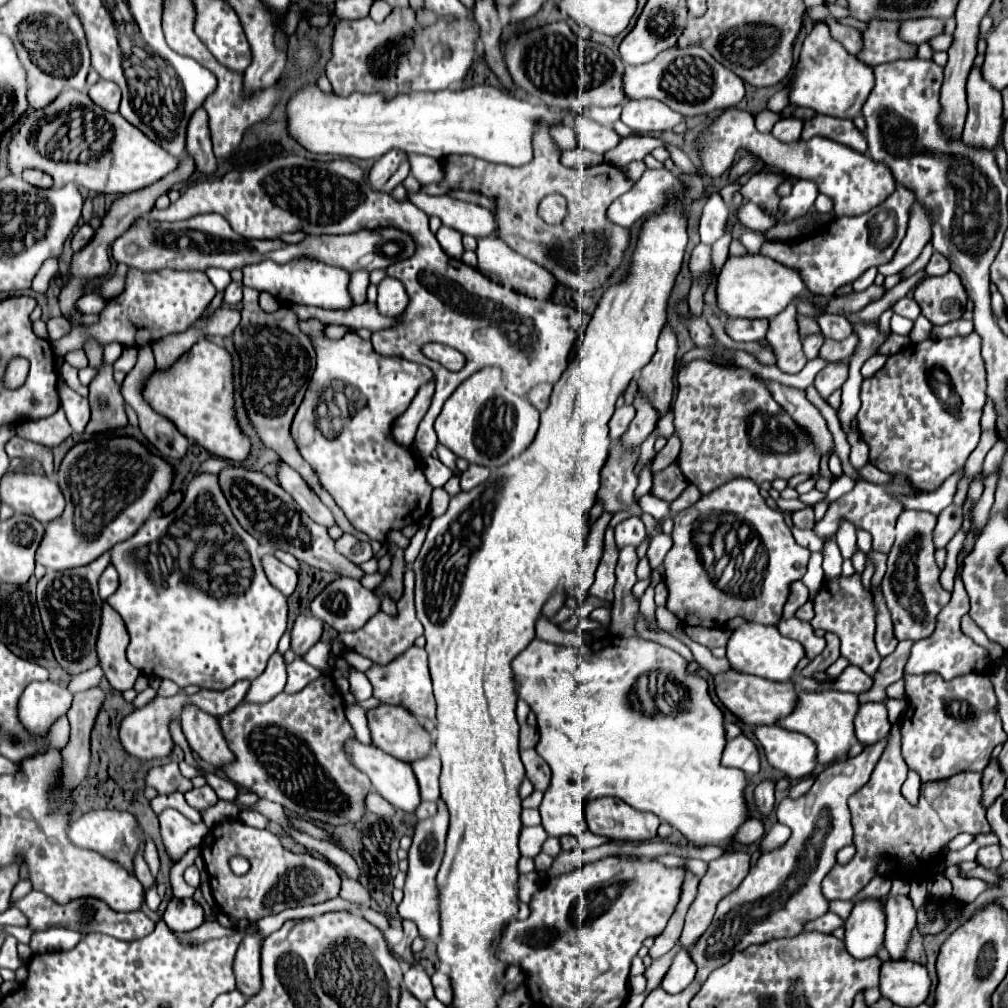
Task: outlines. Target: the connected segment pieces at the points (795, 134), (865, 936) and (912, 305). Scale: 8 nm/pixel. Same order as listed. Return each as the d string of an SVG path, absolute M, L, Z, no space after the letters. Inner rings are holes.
M779 118L777 124L773 126L773 136L775 138L787 138L787 142L799 140L803 128L803 120L799 118Z
M861 900L845 922L845 948L857 958L871 958L883 946L883 904L879 900Z
M901 298L895 306L893 306L893 314L899 314L903 318L909 318L909 320L917 320L917 316L921 314L917 302L913 298Z

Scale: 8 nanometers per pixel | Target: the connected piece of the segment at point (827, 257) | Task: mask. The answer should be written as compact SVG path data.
M897 185L889 198L877 208L871 208L871 212L865 212L861 216L835 218L829 228L821 228L805 238L765 244L765 248L761 248L761 254L773 256L773 260L785 266L799 268L799 272L805 276L807 290L823 296L833 296L839 286L851 284L867 268L887 264L893 258L893 252L905 238L909 210L914 202L915 194L904 186Z

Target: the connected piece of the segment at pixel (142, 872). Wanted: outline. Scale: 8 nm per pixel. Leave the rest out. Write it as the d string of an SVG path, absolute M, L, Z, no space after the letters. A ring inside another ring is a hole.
M141 844L139 850L137 850L137 854L135 854L135 876L145 884L145 888L149 888L153 884L153 876L149 872L149 866L147 866L145 858L143 858L143 848L145 846Z

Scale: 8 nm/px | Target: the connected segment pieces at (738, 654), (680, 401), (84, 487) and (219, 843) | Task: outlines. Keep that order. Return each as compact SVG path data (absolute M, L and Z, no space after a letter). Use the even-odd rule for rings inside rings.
M747 622L739 626L727 642L727 658L733 670L743 674L761 676L773 682L789 682L795 676L797 664L805 658L805 648L791 638L779 634L777 626L763 626L757 622Z
M689 362L677 376L679 392L673 402L675 432L681 440L679 468L683 476L695 484L701 494L709 494L713 488L721 486L733 476L749 476L755 484L773 482L775 478L789 480L795 474L811 474L819 478L819 456L809 448L809 436L789 420L783 408L773 400L761 378L747 368L721 366L711 362Z
M97 436L73 446L57 476L67 506L59 520L47 524L37 550L37 564L49 570L69 570L93 562L117 542L133 536L157 502L169 494L173 468L133 438Z
M241 820L219 822L209 830L201 846L209 848L213 856L213 860L205 860L205 868L211 878L215 902L229 916L257 922L263 916L305 904L327 902L339 894L341 880L329 864L309 854L287 852L271 832L245 826ZM235 854L241 854L251 862L251 870L245 876L235 876L229 870L229 858Z

